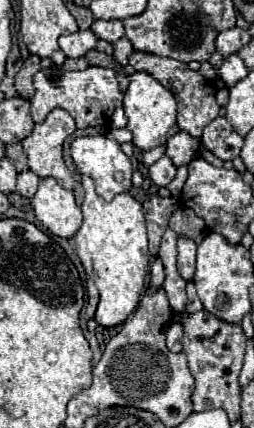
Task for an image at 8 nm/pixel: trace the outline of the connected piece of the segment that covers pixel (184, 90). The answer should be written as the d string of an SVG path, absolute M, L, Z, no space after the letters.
M134 50L130 54L130 66L134 70L144 70L148 74L152 74L164 88L168 88L176 102L178 102L178 128L188 132L190 136L194 138L200 138L202 136L202 130L208 122L212 122L218 112L220 112L220 106L216 104L216 90L214 86L204 80L204 76L200 72L194 72L188 68L188 64L184 62L178 62L174 58L162 58L162 56L156 56L156 54L150 54L150 52L140 52L140 50Z

